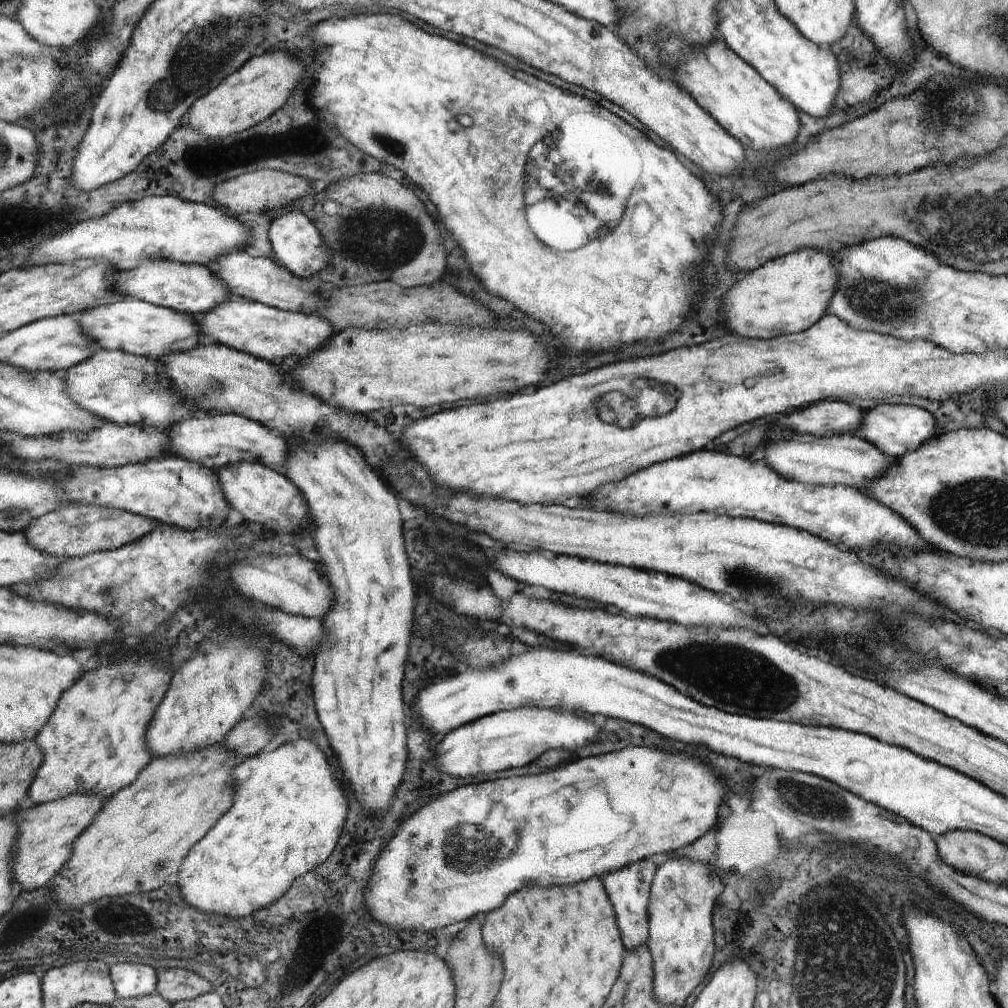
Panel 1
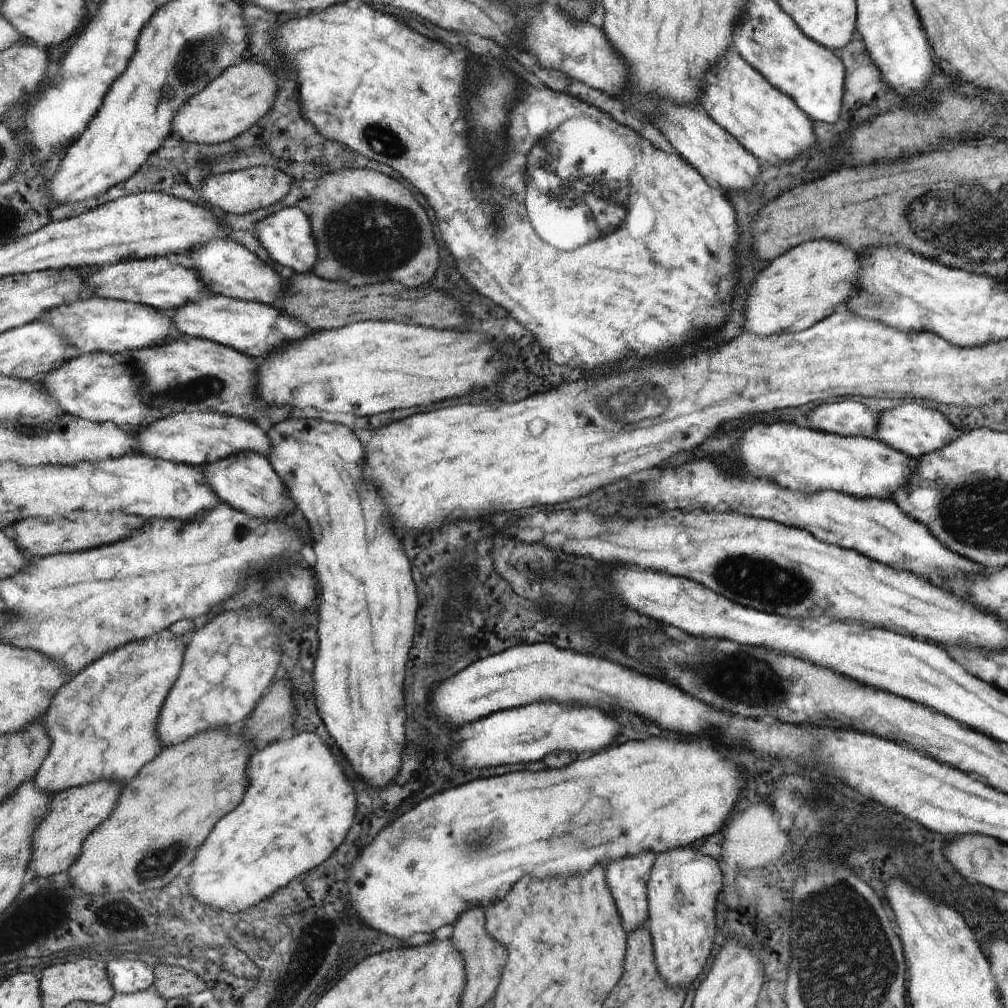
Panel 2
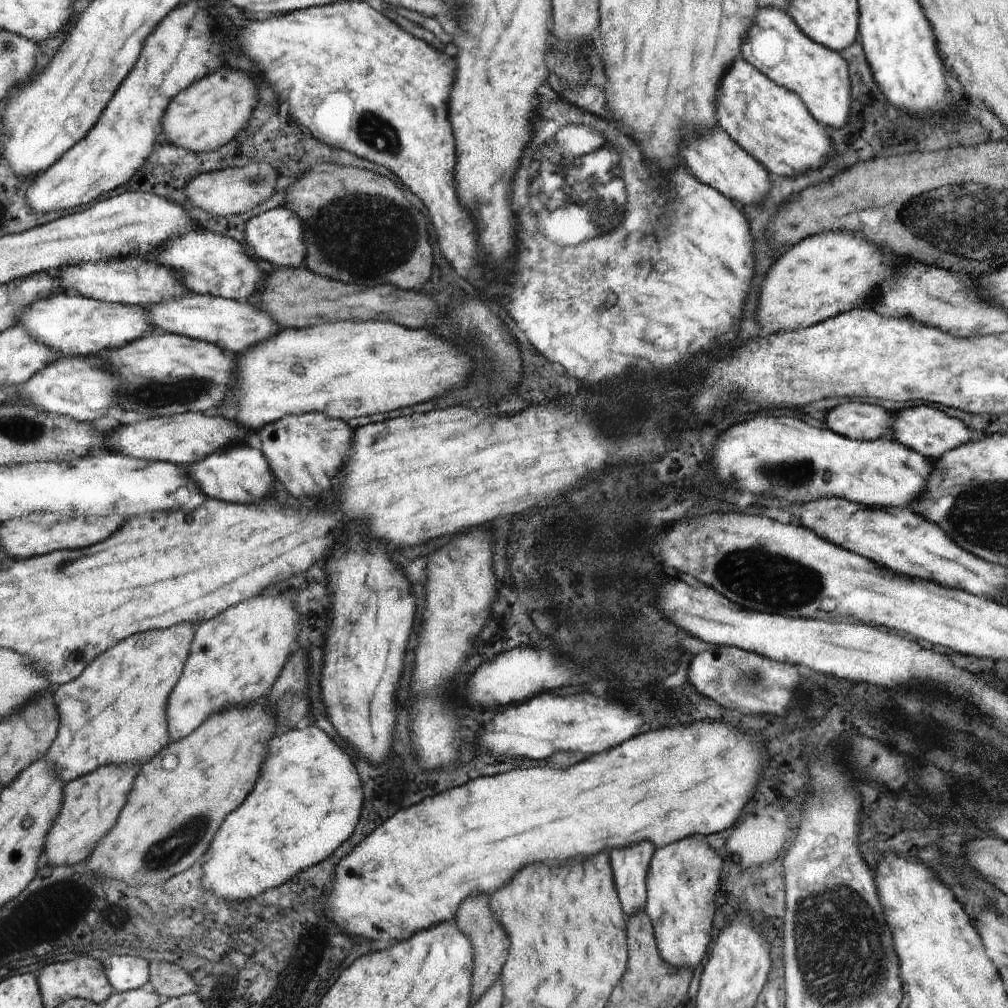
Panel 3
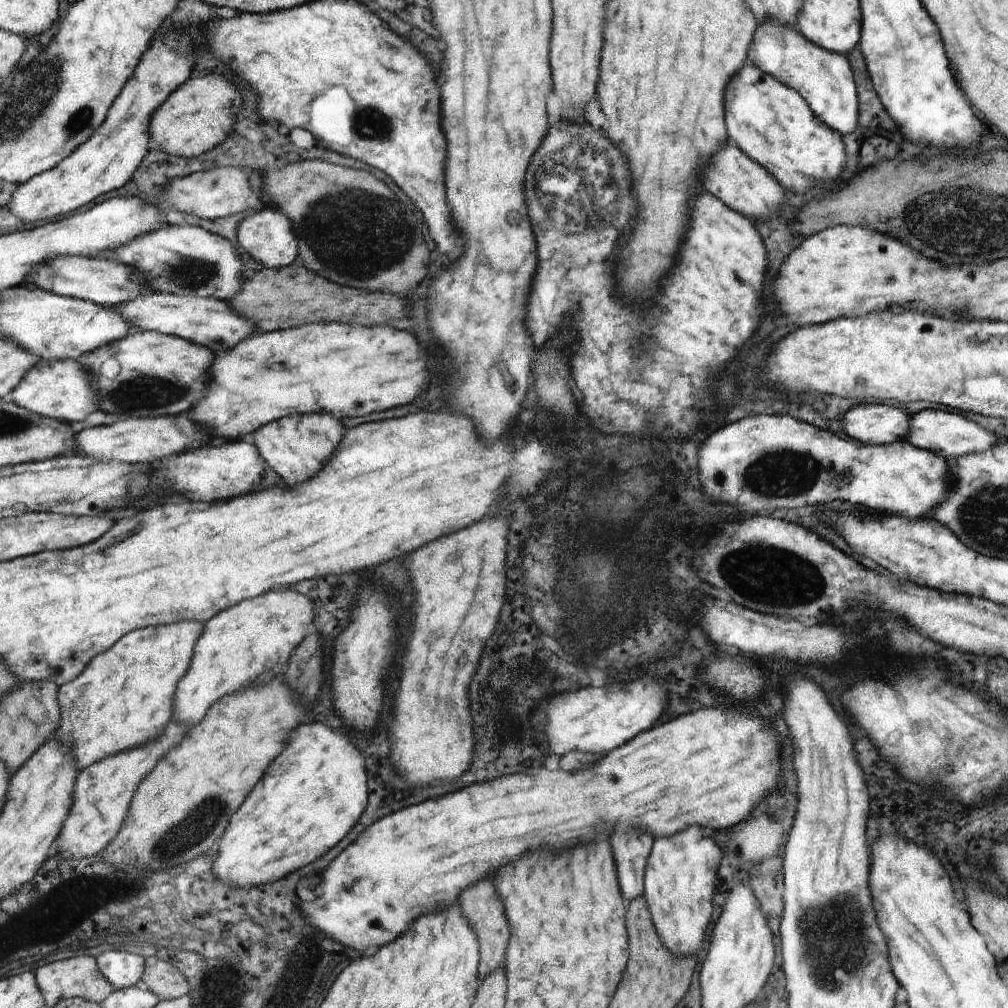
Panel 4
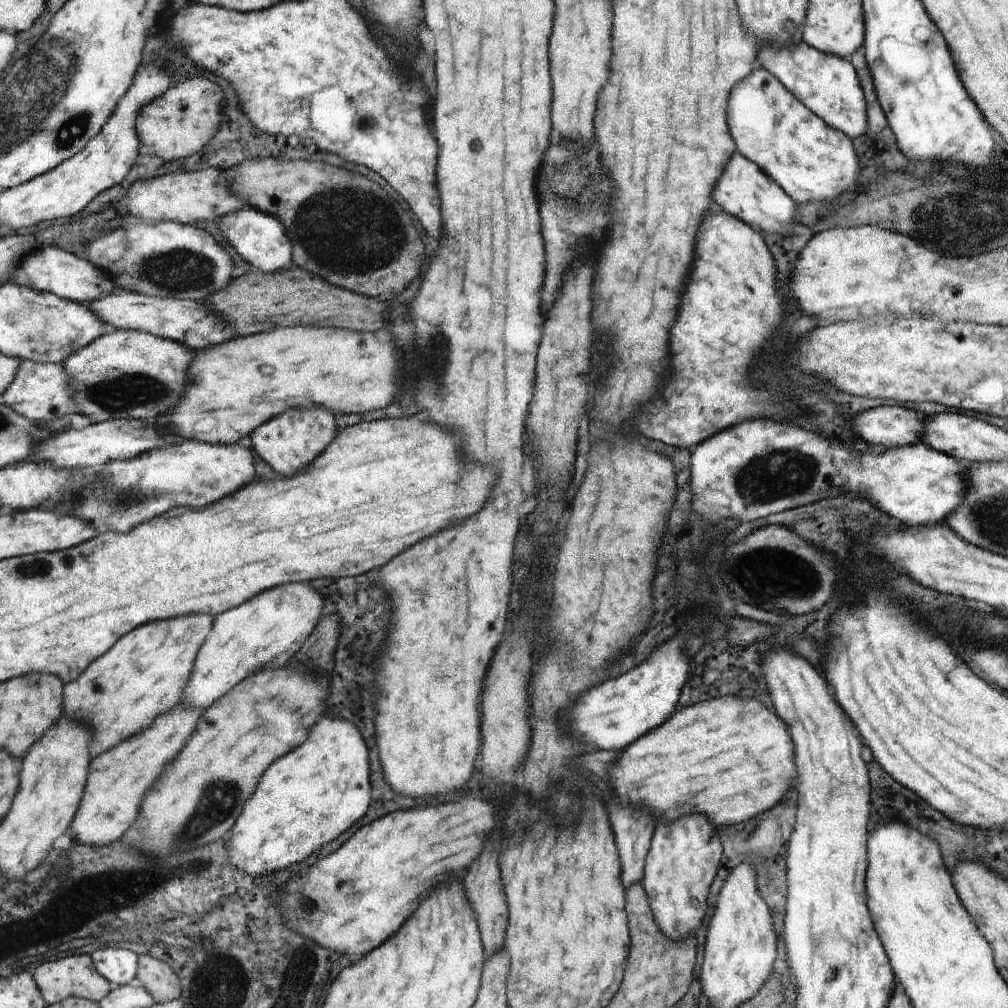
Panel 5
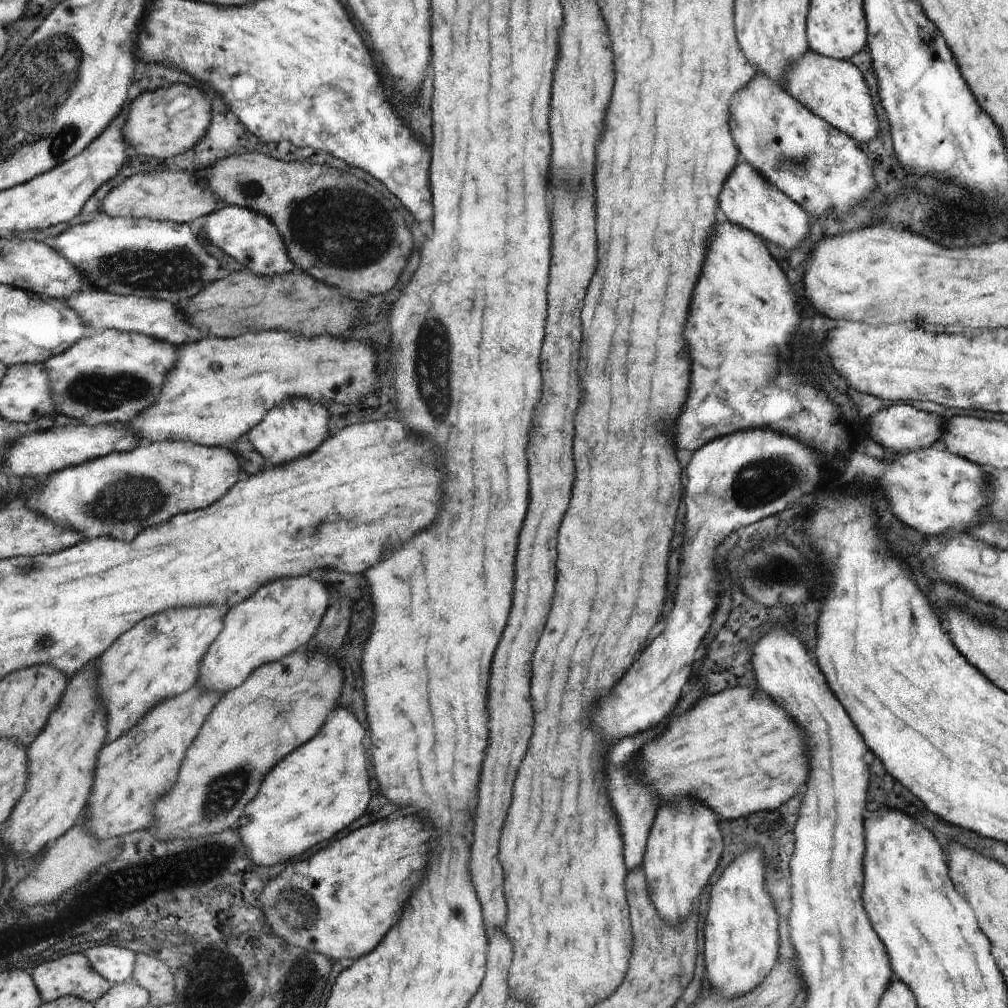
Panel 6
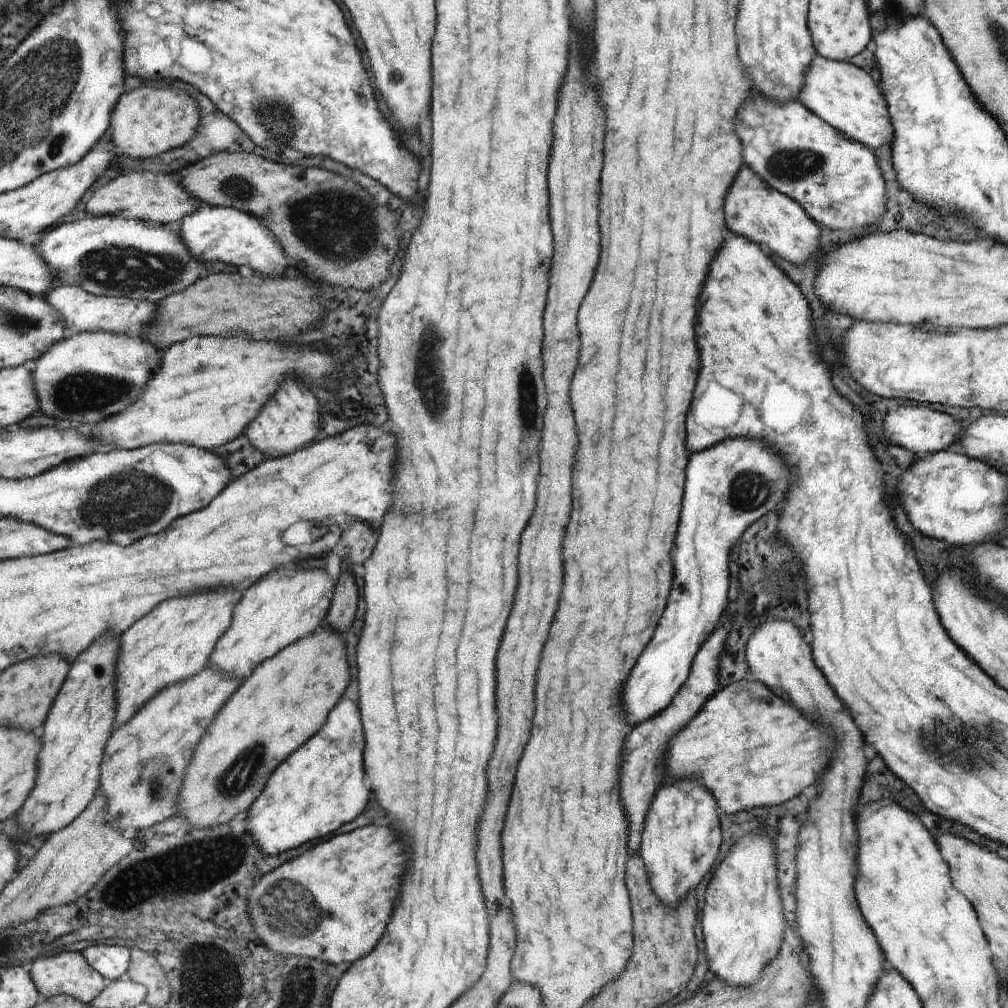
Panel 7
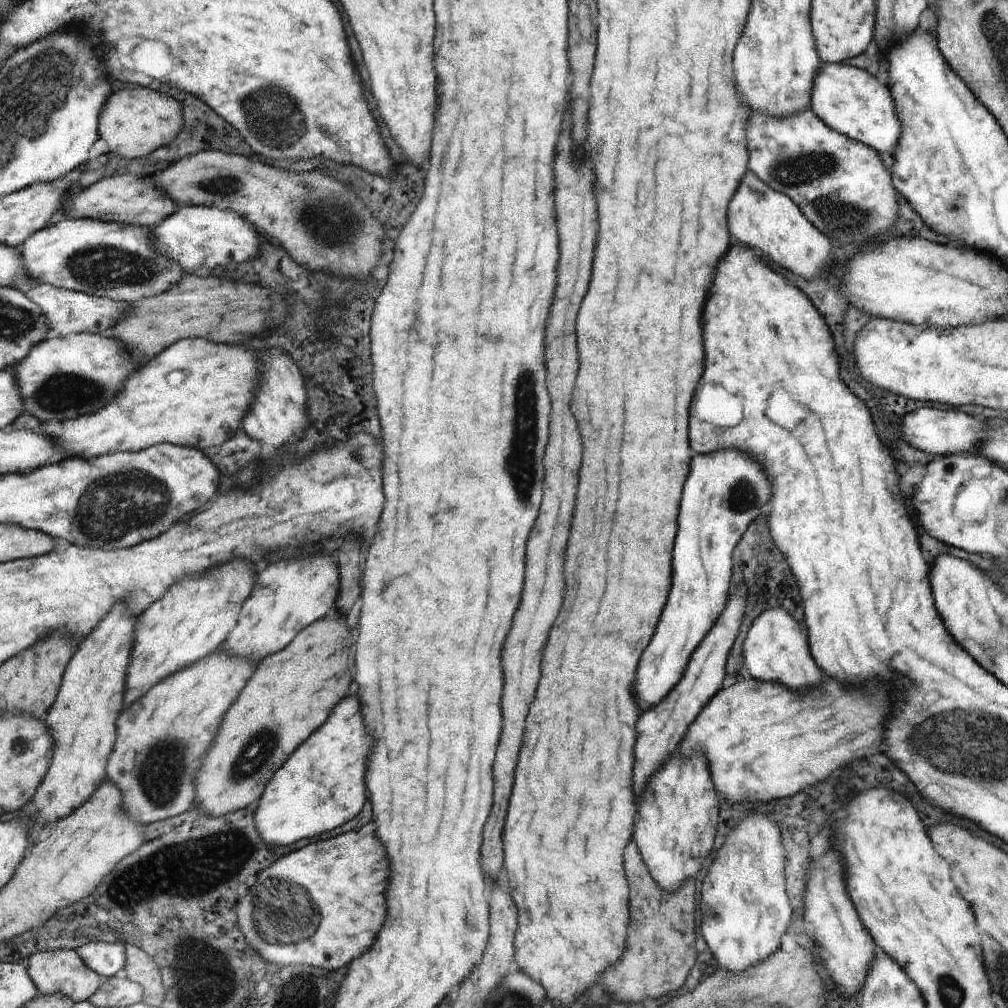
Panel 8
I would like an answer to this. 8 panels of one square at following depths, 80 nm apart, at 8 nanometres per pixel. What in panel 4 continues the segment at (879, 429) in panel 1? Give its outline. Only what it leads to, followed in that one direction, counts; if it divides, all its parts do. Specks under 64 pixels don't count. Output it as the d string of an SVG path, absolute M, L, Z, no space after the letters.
M924 409L910 414L909 434L906 440L918 448L929 450L949 461L962 455L992 450L999 437L956 413Z

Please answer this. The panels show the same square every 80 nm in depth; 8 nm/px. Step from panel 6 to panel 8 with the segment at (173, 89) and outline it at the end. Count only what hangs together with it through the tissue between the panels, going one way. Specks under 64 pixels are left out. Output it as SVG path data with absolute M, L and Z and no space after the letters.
M128 88L115 92L107 102L101 116L101 138L106 139L114 151L126 158L142 158L172 144L186 126L184 106L169 92L151 88Z

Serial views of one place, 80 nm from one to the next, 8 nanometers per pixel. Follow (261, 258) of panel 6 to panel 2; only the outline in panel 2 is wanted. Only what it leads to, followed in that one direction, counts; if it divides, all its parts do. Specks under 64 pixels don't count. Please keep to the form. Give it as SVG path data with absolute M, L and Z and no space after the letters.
M302 205L276 211L262 221L258 221L255 229L256 238L260 240L260 244L268 251L274 262L292 268L294 273L313 272L317 264L317 241L313 236L312 222Z

